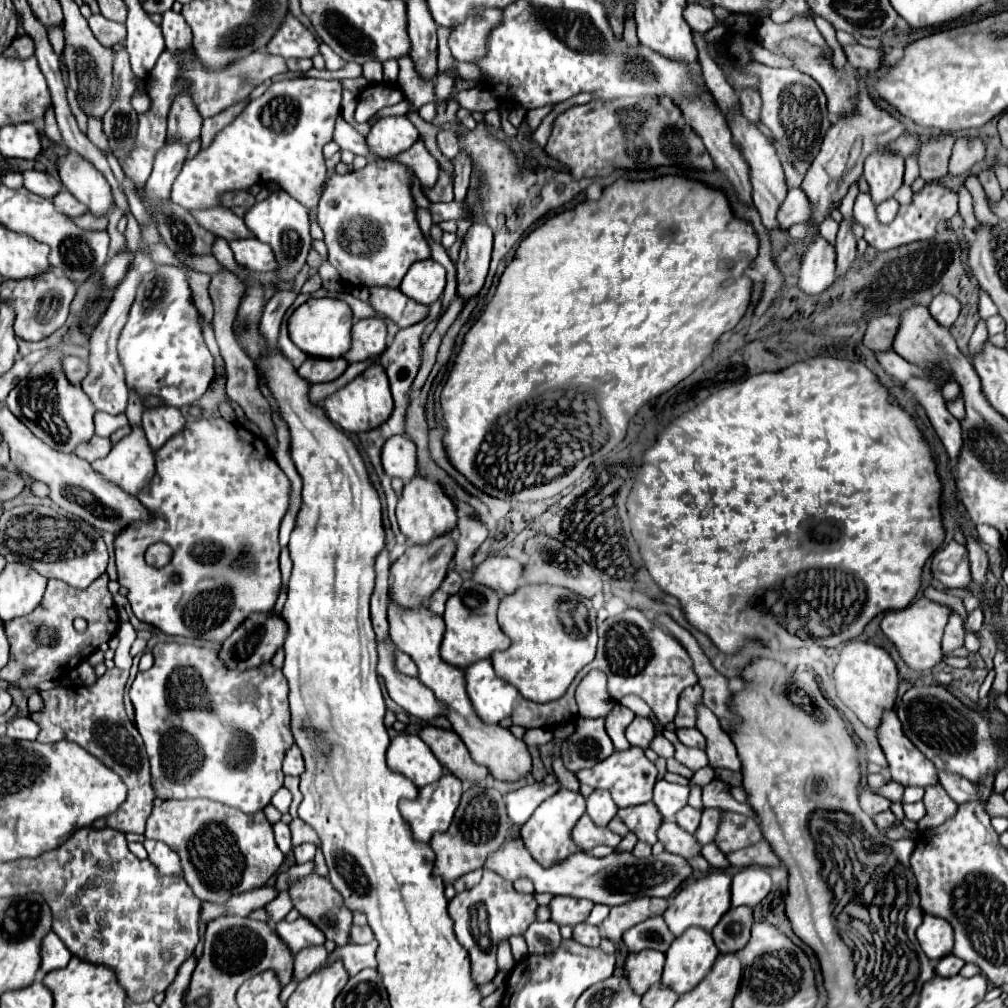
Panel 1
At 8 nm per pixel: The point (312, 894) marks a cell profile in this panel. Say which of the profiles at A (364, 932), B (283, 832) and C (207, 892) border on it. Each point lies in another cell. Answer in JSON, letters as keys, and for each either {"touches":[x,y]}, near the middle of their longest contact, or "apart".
{"A":{"touches":[349,933]},"B":"apart","C":"apart"}

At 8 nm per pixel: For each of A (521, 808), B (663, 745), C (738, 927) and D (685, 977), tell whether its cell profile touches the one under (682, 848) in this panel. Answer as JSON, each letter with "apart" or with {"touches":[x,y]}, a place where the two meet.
{"A":"apart","B":"apart","C":"apart","D":"apart"}

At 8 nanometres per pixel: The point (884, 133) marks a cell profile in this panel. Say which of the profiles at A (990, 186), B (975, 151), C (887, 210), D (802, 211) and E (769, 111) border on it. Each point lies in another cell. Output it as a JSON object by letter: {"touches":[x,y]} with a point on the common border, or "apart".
{"A":"apart","B":"apart","C":"apart","D":{"touches":[808,201]},"E":{"touches":[817,155]}}

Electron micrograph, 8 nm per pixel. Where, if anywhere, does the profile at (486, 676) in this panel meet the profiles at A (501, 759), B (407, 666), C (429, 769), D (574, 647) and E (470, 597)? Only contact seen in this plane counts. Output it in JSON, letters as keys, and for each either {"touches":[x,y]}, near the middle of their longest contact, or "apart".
{"A":{"touches":[472,702]},"B":"apart","C":"apart","D":{"touches":[502,677]},"E":{"touches":[476,662]}}

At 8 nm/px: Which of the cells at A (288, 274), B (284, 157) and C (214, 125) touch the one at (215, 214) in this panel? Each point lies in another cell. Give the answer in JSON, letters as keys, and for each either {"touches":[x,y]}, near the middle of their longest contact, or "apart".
{"A":{"touches":[247,227]},"B":{"touches":[204,208]},"C":"apart"}

